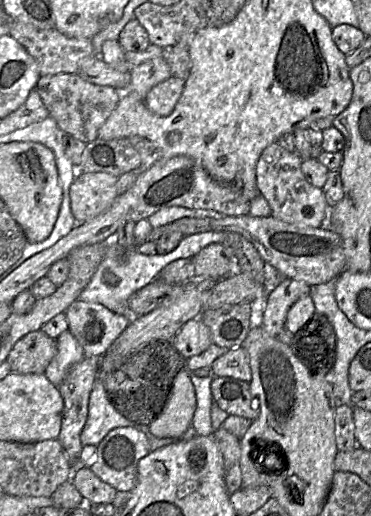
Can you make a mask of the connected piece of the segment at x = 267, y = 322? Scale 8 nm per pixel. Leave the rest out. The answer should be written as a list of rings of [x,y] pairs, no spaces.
[[[281,278],[278,284],[274,284],[268,291],[263,308],[262,328],[272,337],[276,337],[285,327],[286,316],[290,307],[302,296],[309,295],[310,286],[299,280]]]

